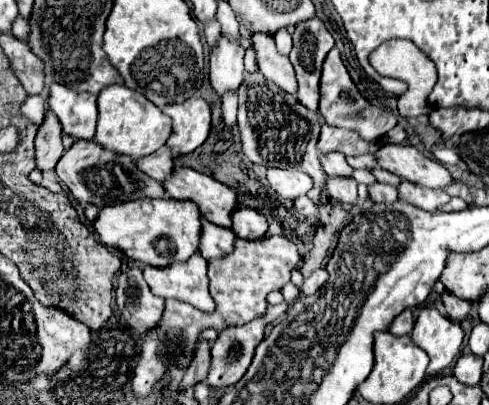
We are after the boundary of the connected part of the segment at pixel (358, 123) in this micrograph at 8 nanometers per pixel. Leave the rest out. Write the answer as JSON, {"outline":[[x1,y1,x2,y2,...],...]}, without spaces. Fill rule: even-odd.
{"outline":[[334,47,326,56,322,66,320,78,320,115,326,121,326,125,332,127,344,127,344,129,352,129,356,131,362,139,366,141,378,141,382,139,392,127,396,127,396,117,392,113,382,113,378,107,370,105,356,89,356,85,352,83,350,75,342,62,339,50]]}

